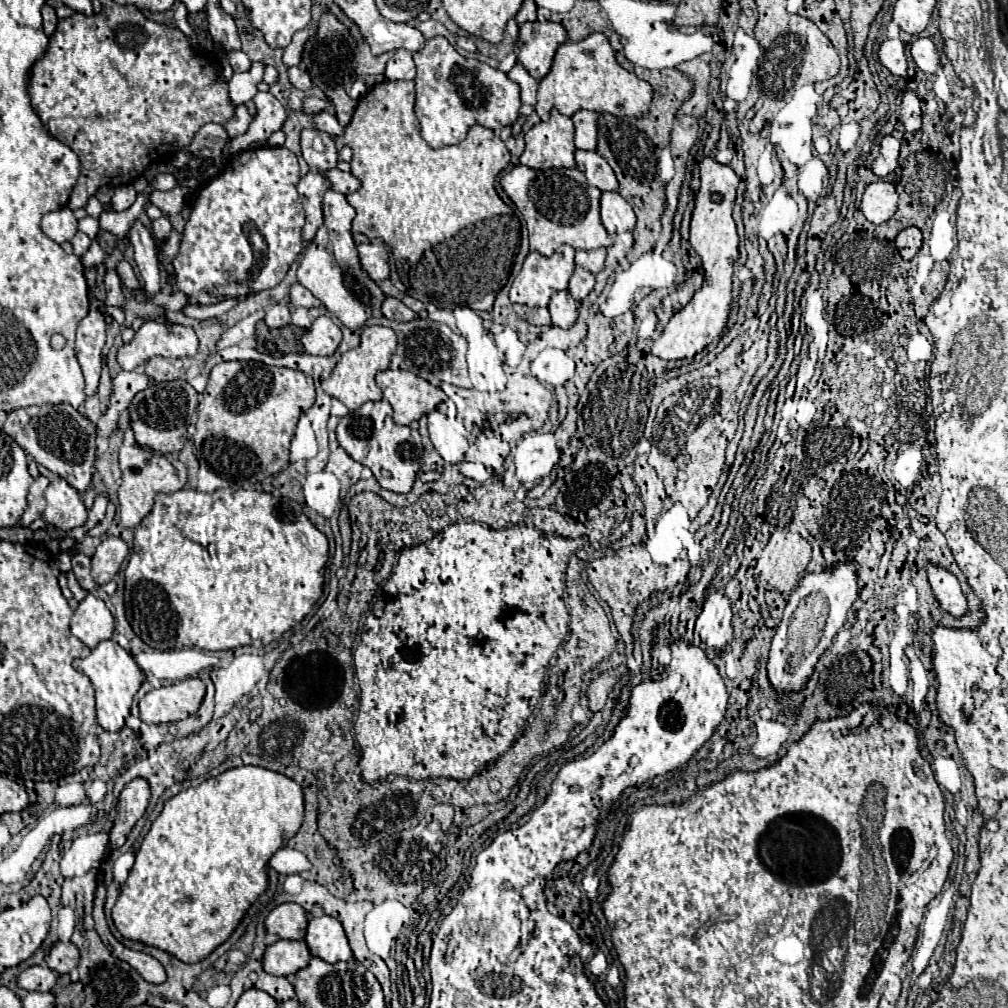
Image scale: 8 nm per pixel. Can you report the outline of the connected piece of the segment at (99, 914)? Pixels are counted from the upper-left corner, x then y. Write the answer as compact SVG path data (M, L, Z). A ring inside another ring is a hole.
M98 885L96 887L96 897L94 897L94 921L96 921L96 931L98 931L100 939L106 943L108 951L114 957L118 957L118 959L126 961L128 965L132 965L144 981L148 981L152 985L164 983L166 981L166 971L154 957L150 957L146 953L140 953L140 951L132 951L132 949L124 947L122 943L118 943L112 937L112 933L106 925L106 919L104 919L104 897L106 897L106 889L104 889L104 885Z

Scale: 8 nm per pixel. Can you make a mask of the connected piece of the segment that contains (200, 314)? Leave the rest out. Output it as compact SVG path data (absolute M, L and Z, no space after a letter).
M238 297L238 299L228 299L228 301L222 301L218 305L212 305L212 307L194 307L194 305L188 305L182 309L182 313L190 319L210 319L210 317L216 317L224 311L228 311L230 307L234 307L238 301L242 301L244 297Z

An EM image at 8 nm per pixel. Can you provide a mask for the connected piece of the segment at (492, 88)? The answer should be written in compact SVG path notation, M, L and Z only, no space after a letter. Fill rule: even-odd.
M446 37L426 41L422 51L414 53L416 75L416 117L422 127L422 137L434 149L456 145L466 137L472 125L484 125L496 133L518 119L520 87L506 73L480 63L478 59L462 57Z

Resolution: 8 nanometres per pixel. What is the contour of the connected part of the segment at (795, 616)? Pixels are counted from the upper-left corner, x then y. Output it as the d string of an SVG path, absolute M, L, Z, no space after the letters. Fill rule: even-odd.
M840 561L830 569L808 573L790 595L768 659L768 679L776 689L794 691L806 685L816 661L832 645L836 631L846 621L848 609L858 599L858 571L860 565L856 561Z

